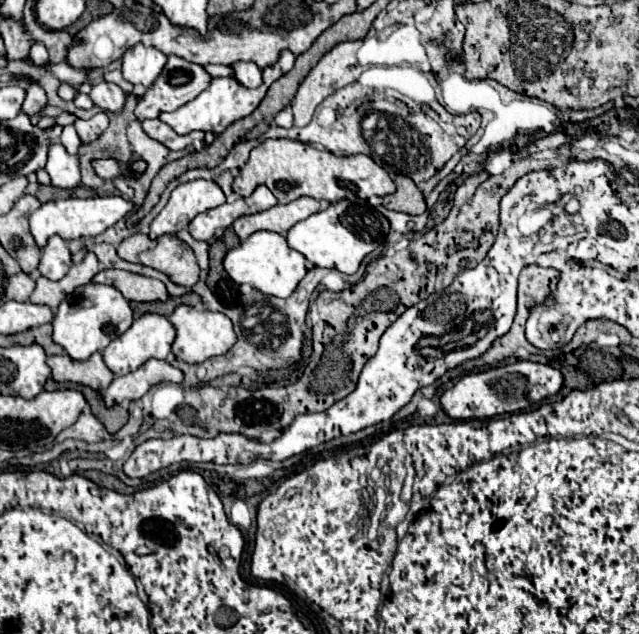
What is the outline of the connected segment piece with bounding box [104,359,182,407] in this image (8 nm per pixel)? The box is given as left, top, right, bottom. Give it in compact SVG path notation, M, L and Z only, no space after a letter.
M150 359L140 369L122 377L114 377L110 387L104 391L104 401L108 407L112 407L114 403L140 399L152 385L162 381L182 383L182 371L166 361Z

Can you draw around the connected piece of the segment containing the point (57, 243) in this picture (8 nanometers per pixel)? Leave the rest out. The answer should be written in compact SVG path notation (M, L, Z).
M52 235L48 239L48 243L44 245L38 271L48 279L58 281L60 277L64 277L64 273L68 273L70 265L72 265L72 259L70 259L70 251L66 247L66 241L58 235Z

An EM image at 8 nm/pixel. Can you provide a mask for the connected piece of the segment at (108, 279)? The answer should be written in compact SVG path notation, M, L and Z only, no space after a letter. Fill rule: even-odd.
M122 269L98 271L94 281L104 283L104 285L114 285L128 301L152 303L152 301L166 301L168 299L168 291L162 281L152 279L152 277L144 277L144 275L136 275L130 271L122 271Z

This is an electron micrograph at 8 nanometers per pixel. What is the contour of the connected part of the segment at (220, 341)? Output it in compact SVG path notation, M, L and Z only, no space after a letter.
M178 305L168 319L172 321L172 325L178 331L176 339L174 339L174 345L172 345L172 351L178 359L182 359L186 363L202 363L210 357L224 355L236 343L236 333L232 329L232 321L224 313L200 311L196 307Z

